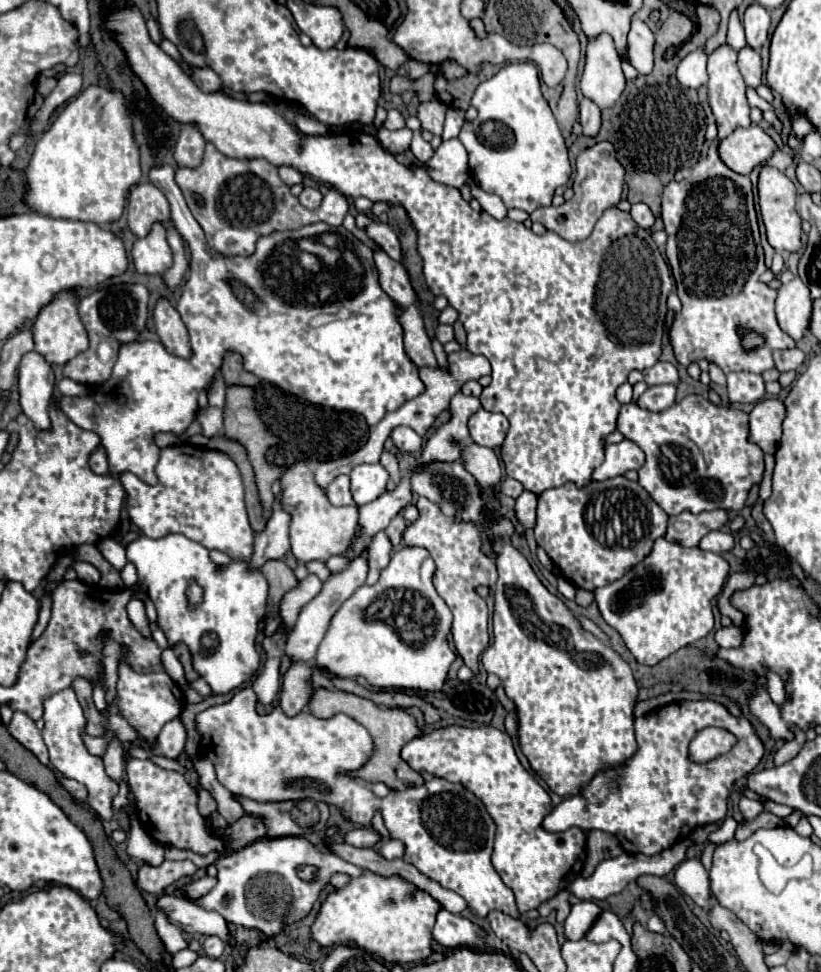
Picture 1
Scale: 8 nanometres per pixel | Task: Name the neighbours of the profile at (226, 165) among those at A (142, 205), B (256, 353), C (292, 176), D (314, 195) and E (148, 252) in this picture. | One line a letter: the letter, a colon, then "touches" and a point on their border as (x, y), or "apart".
A: apart
B: touches (257, 239)
C: touches (282, 179)
D: touches (310, 208)
E: apart

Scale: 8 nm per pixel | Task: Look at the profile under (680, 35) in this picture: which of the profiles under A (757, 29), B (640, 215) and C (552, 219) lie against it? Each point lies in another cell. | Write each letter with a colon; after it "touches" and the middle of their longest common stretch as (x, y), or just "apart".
A: apart
B: touches (648, 207)
C: touches (615, 155)

